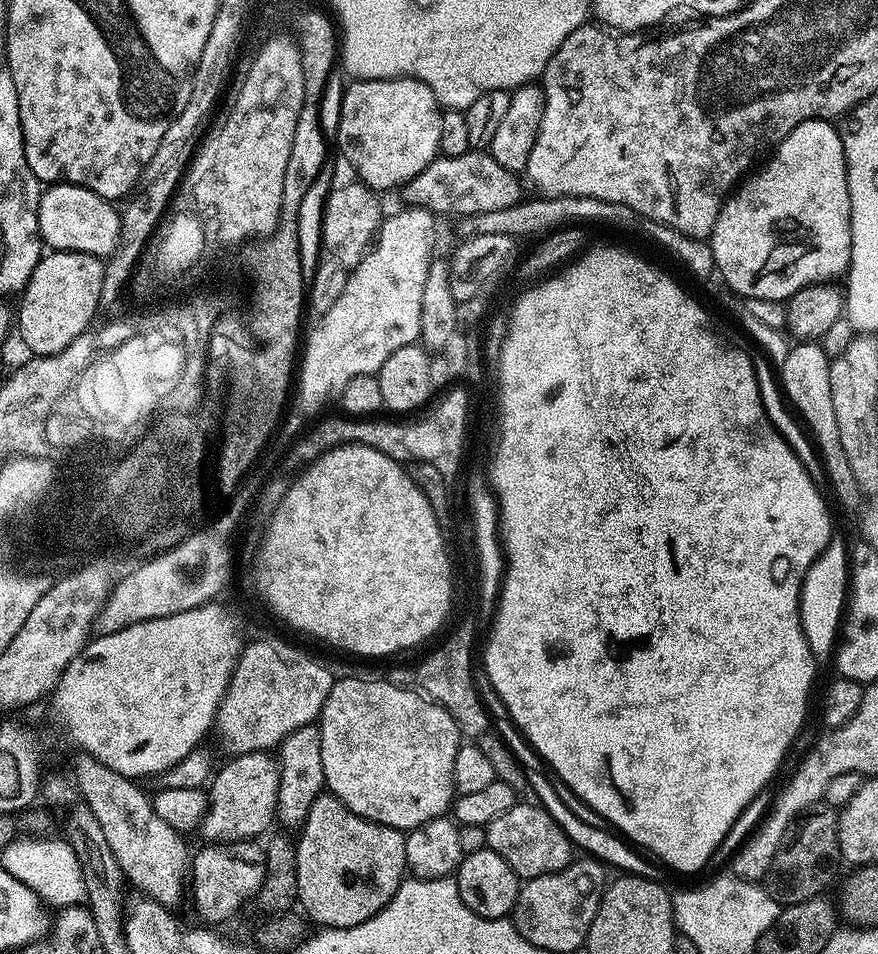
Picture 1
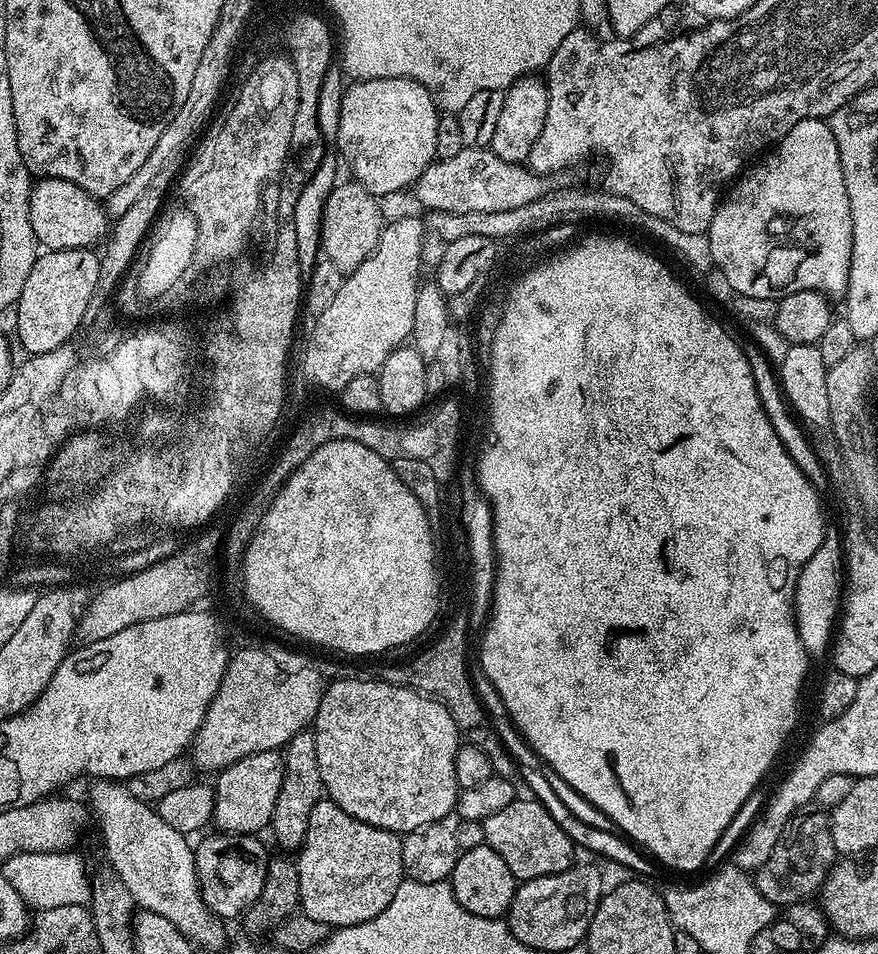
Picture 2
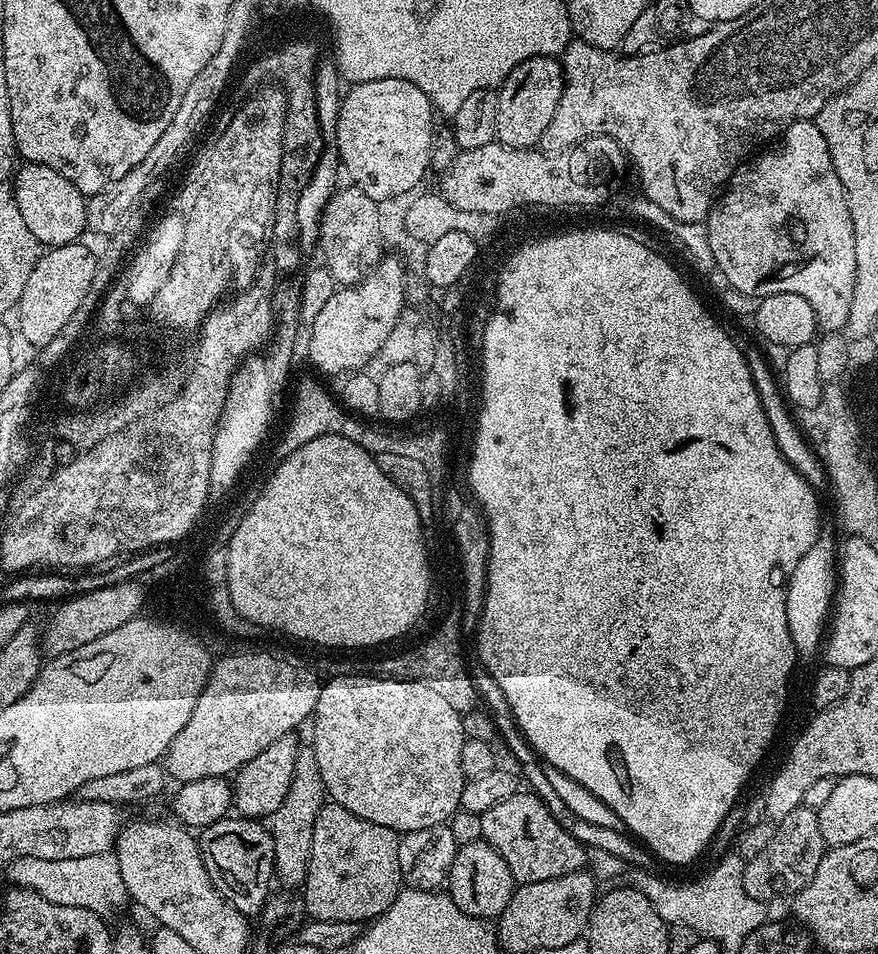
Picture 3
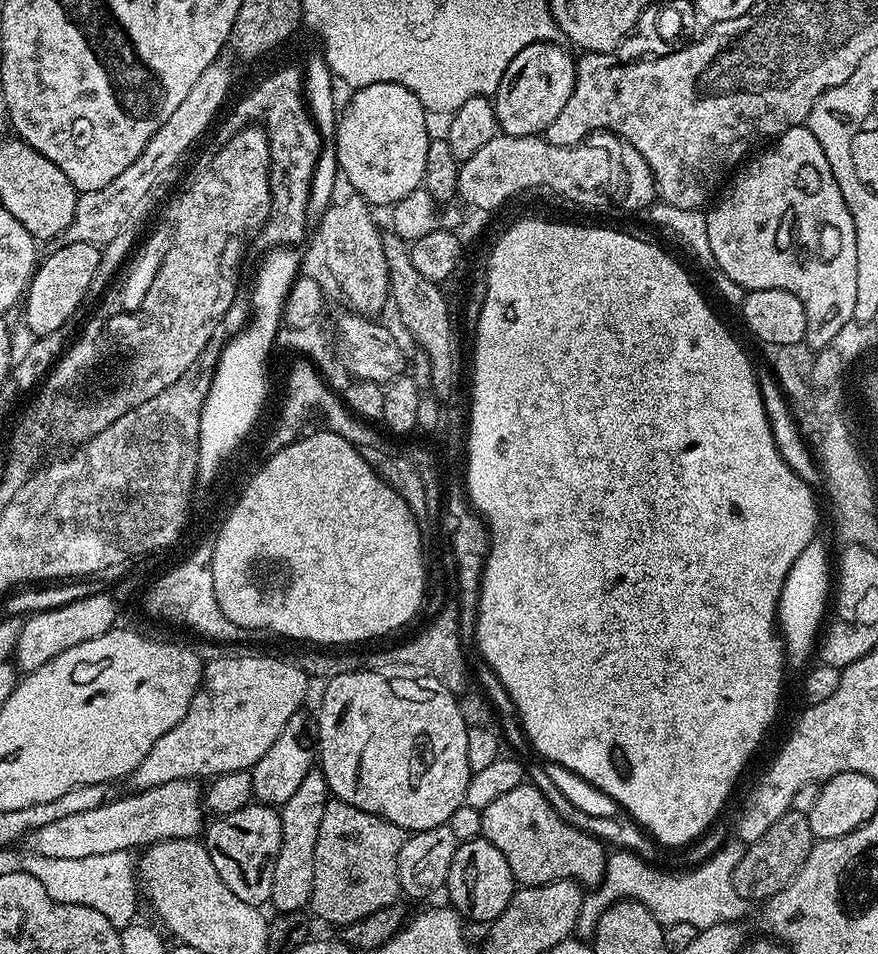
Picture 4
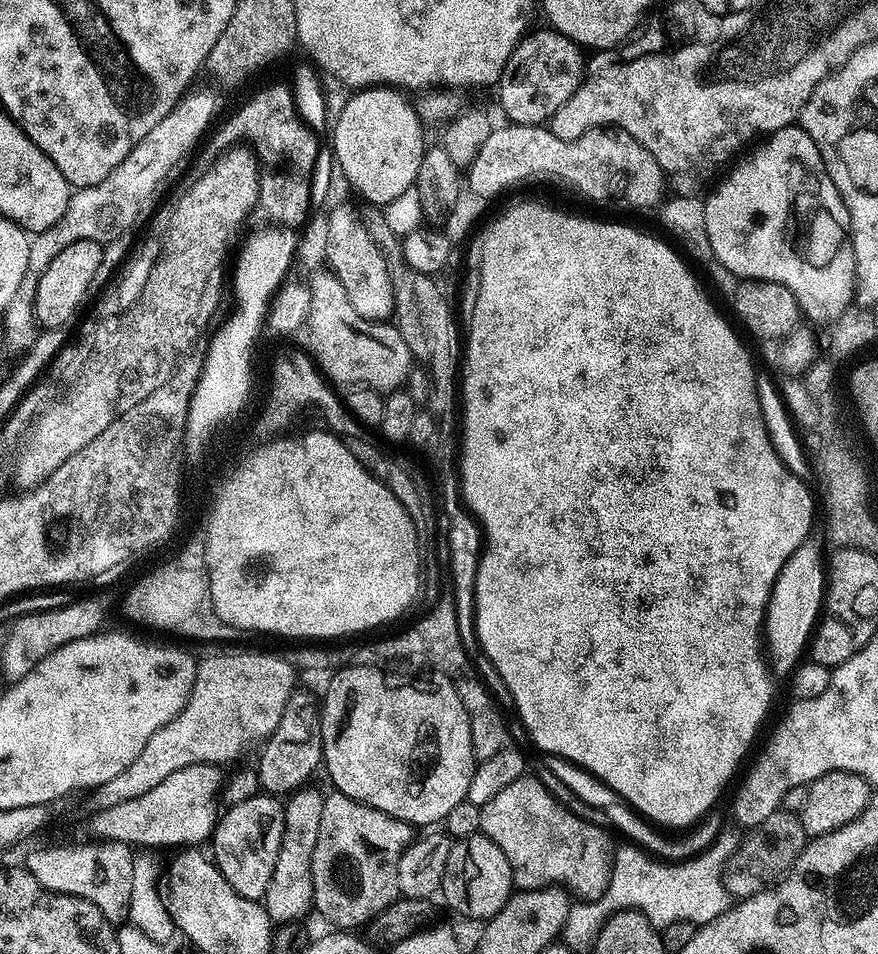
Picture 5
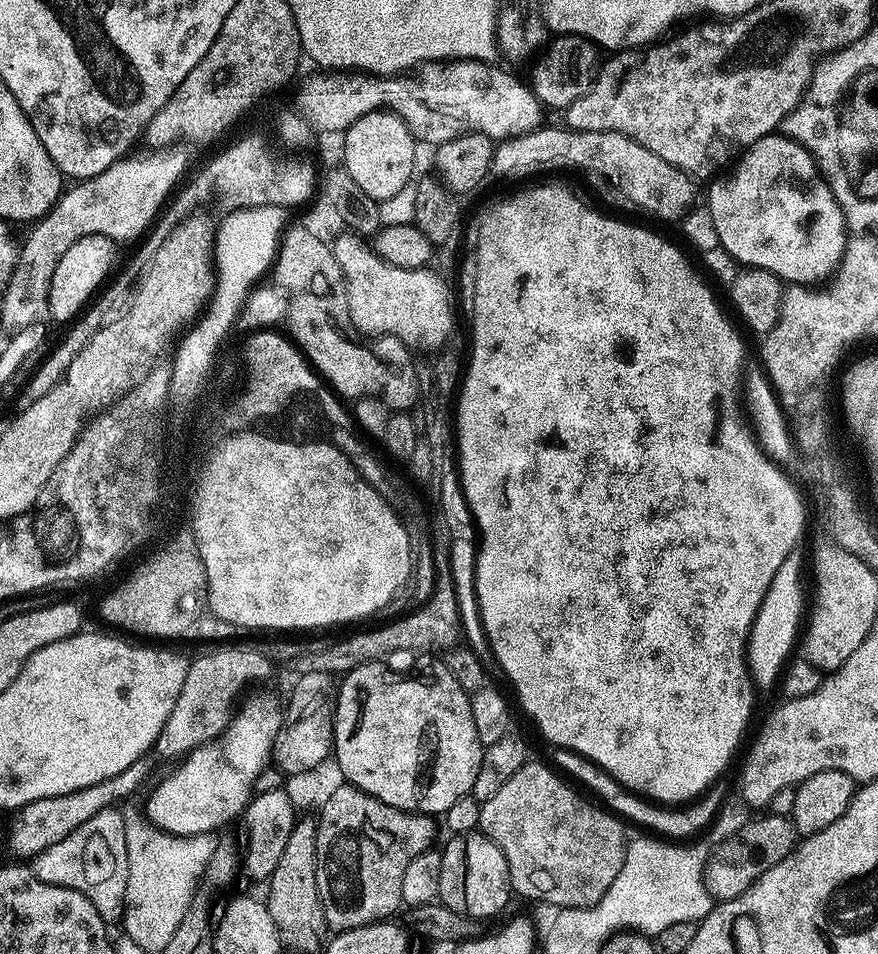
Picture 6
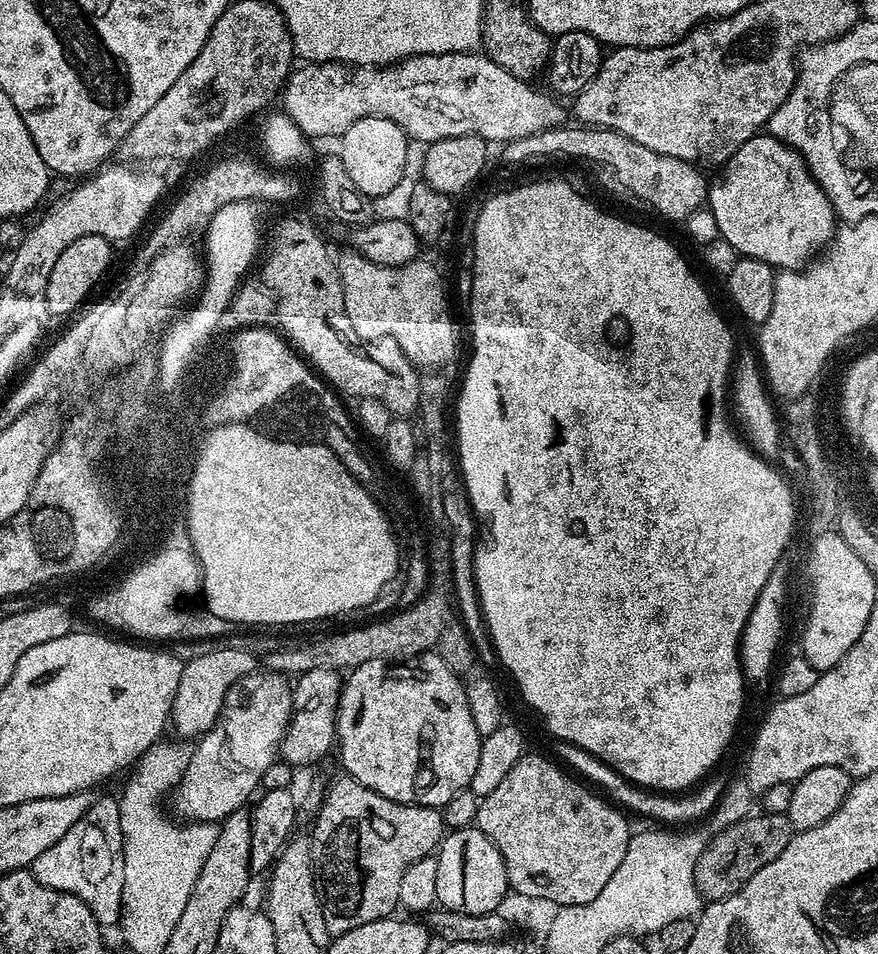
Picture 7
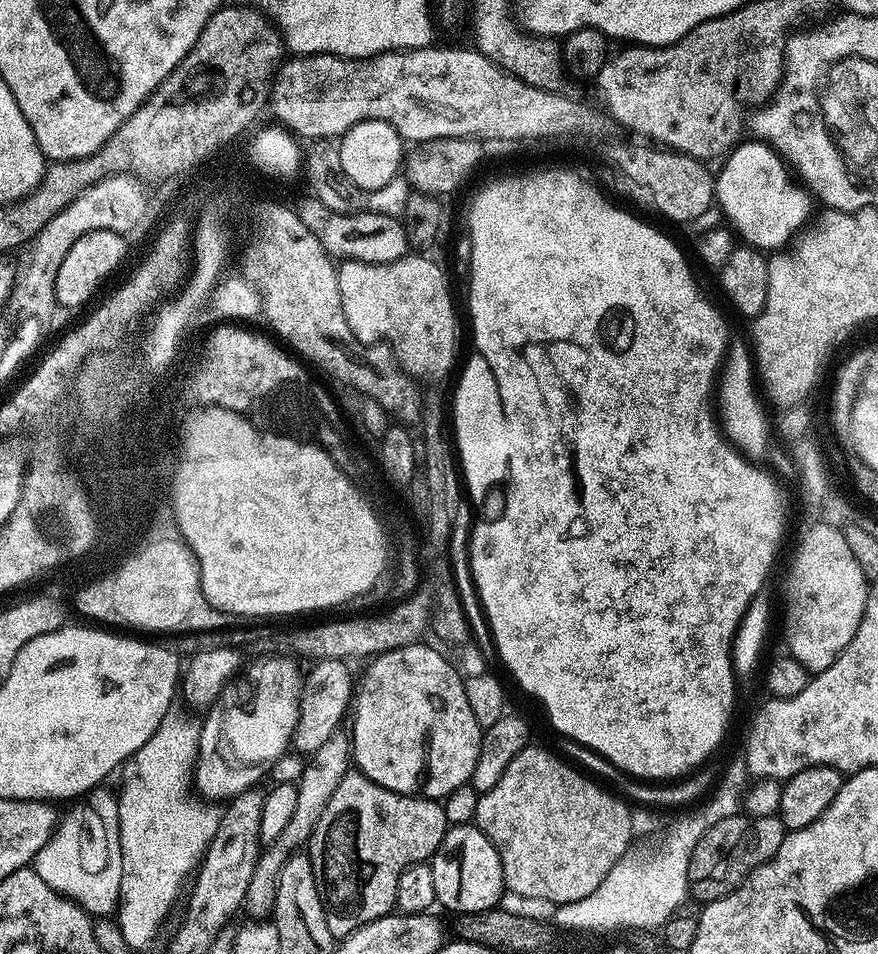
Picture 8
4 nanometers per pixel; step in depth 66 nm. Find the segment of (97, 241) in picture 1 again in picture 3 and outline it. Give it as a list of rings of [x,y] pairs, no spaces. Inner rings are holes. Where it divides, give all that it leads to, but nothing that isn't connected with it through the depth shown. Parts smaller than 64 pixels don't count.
[[[25,163],[24,169],[14,176],[14,191],[18,210],[22,218],[26,218],[26,226],[30,234],[34,234],[37,244],[48,248],[57,248],[63,244],[74,244],[86,232],[88,209],[86,197],[74,187],[58,170],[50,170],[50,166]]]

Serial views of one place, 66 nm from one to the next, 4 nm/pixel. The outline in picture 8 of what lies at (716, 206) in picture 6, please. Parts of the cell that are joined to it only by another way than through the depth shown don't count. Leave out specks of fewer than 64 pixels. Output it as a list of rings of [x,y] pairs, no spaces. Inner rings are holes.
[[[755,138],[746,140],[727,153],[720,173],[715,173],[714,200],[723,219],[745,245],[761,250],[780,250],[809,223],[813,201],[796,180],[797,185],[792,181],[794,176],[789,165],[770,143]]]

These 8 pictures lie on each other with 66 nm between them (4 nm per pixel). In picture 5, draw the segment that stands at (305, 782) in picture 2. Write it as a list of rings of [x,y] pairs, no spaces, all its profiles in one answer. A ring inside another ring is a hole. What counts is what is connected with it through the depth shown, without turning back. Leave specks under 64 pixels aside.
[[[305,786],[289,795],[284,804],[284,833],[278,850],[278,862],[274,862],[274,874],[270,874],[270,886],[262,901],[273,925],[303,921],[303,916],[313,911],[312,855],[318,842],[318,826],[322,823],[324,796],[313,786]]]

